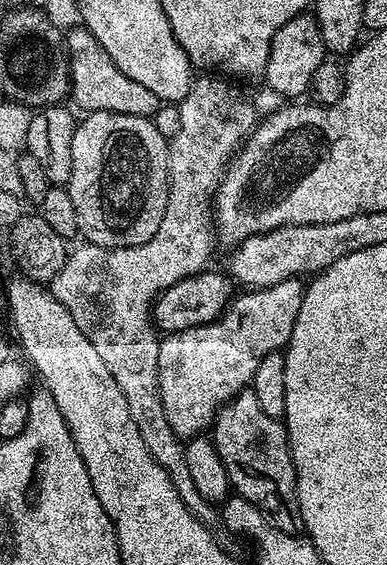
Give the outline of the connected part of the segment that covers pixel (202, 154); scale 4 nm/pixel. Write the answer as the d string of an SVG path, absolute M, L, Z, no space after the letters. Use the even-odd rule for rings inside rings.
M202 76L202 78L191 85L188 96L178 106L180 112L180 132L176 136L169 139L168 153L168 176L170 183L168 184L168 204L164 208L164 220L160 220L160 228L156 228L156 236L152 236L152 240L148 240L139 246L129 246L128 248L116 248L109 250L103 246L91 246L82 244L78 251L71 253L67 257L64 268L56 275L54 281L49 283L48 289L54 295L54 299L60 304L64 304L64 308L72 316L72 320L76 320L76 328L80 328L80 332L84 332L84 336L88 336L88 340L92 340L92 344L96 348L96 353L102 357L104 364L108 367L108 372L112 372L112 380L116 380L116 384L120 384L120 392L124 392L124 400L128 400L128 412L132 416L132 424L136 424L136 432L140 432L140 440L144 440L144 448L148 448L148 452L156 460L156 464L160 464L160 468L164 468L164 472L168 472L168 480L172 480L172 488L176 488L176 492L180 496L180 500L184 500L184 504L199 518L200 521L213 524L217 523L220 518L219 511L208 501L204 500L204 496L200 496L200 492L196 489L196 483L192 481L192 475L188 468L188 460L183 443L180 441L178 434L172 432L172 426L168 424L168 420L164 416L164 404L162 403L162 393L160 392L160 384L158 383L158 343L159 335L156 333L152 311L154 302L158 299L158 295L164 293L168 288L172 288L172 284L176 284L180 280L184 280L188 276L199 273L203 269L202 266L210 258L210 249L216 246L216 223L212 213L214 205L214 192L222 185L222 176L226 173L227 166L230 165L235 154L242 148L242 143L249 138L250 133L254 131L256 125L256 113L253 108L251 99L234 86L229 86L229 81L223 80L218 76Z

